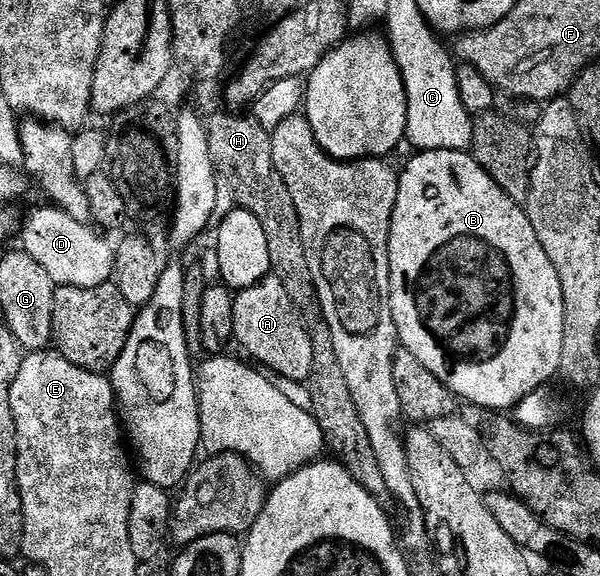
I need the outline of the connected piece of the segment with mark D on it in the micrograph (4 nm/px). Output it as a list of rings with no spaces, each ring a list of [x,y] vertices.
[[[56,207],[37,209],[29,218],[24,218],[23,228],[19,233],[20,248],[47,275],[51,275],[54,286],[70,285],[71,287],[99,287],[113,277],[113,258],[111,245],[108,245],[89,225],[71,219],[63,210]]]

